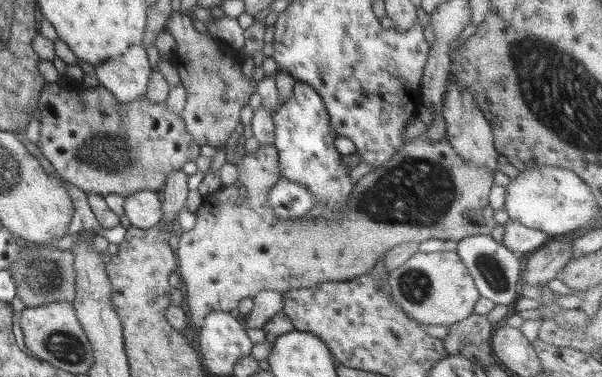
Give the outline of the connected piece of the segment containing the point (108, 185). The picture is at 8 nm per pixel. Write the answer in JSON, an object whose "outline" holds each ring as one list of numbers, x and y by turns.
{"outline":[[47,83,47,86,43,88,41,94,39,94,39,123,41,123,41,129,39,134,39,141,36,143,41,154,53,165,56,171,56,176,61,180,67,180,71,184,75,184,77,188,80,188,85,193,97,193,100,195,106,194,120,194,121,196,129,196,134,192,140,190,152,190,158,191,164,186,167,175,171,172,181,171,184,164,188,162,195,162,200,156,200,145,193,141,191,135,186,130,186,125,181,119,181,116,174,114,168,109,165,102,160,104,151,104,149,99,145,96,139,97,137,101,129,103,119,103,113,94,106,90,102,85,97,85,95,88,83,88,83,89,65,89,57,85,57,83]]}

